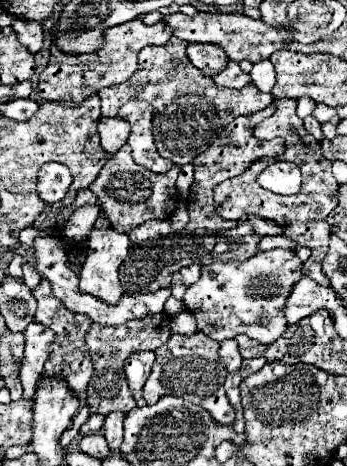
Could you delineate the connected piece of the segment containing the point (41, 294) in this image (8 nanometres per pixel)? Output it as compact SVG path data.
M41 280L41 284L33 290L33 296L37 298L37 304L39 304L35 320L55 332L55 340L49 346L49 360L45 362L45 372L43 374L65 376L69 388L77 394L83 394L85 388L87 388L89 378L93 376L93 362L91 362L91 356L85 348L85 332L91 326L91 318L85 316L85 314L77 314L77 312L67 310L65 304L53 296L51 284L47 280Z

